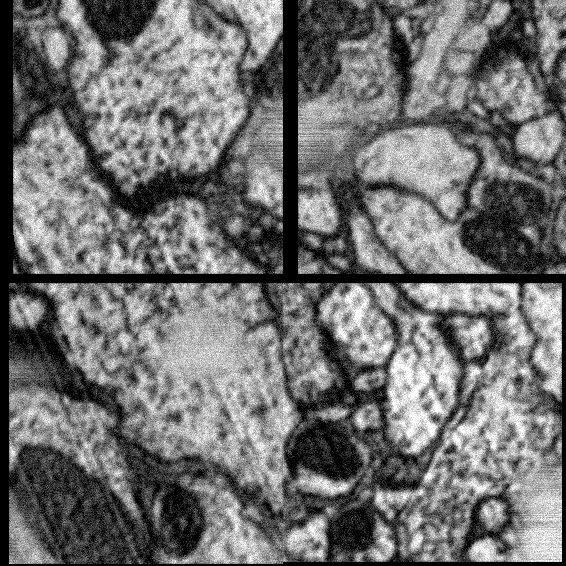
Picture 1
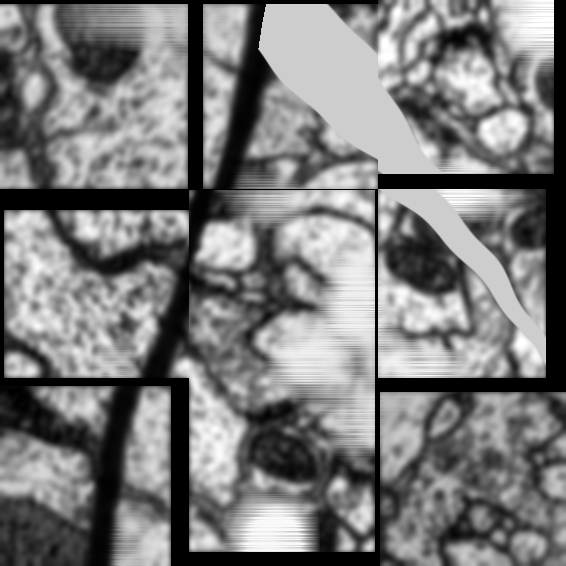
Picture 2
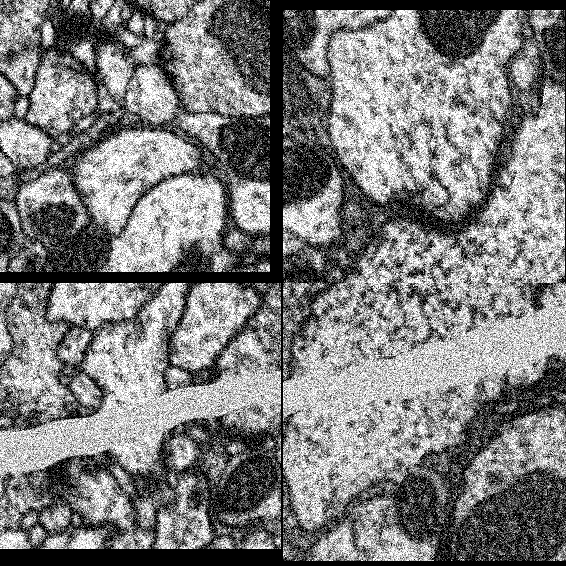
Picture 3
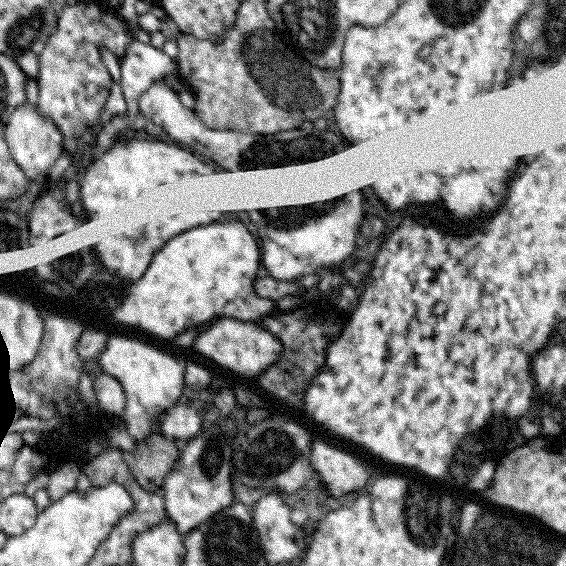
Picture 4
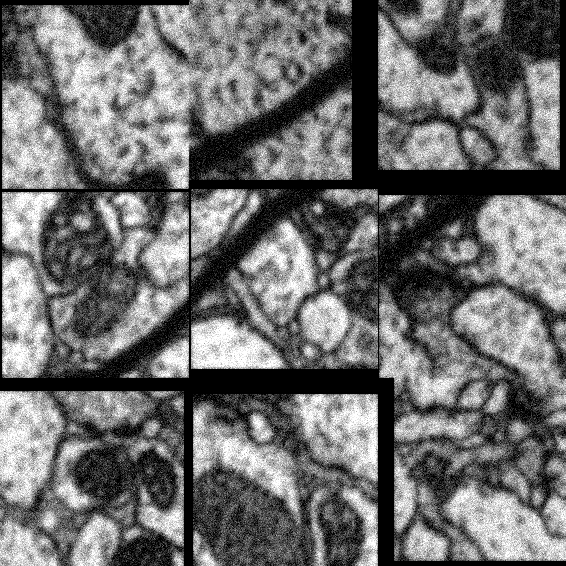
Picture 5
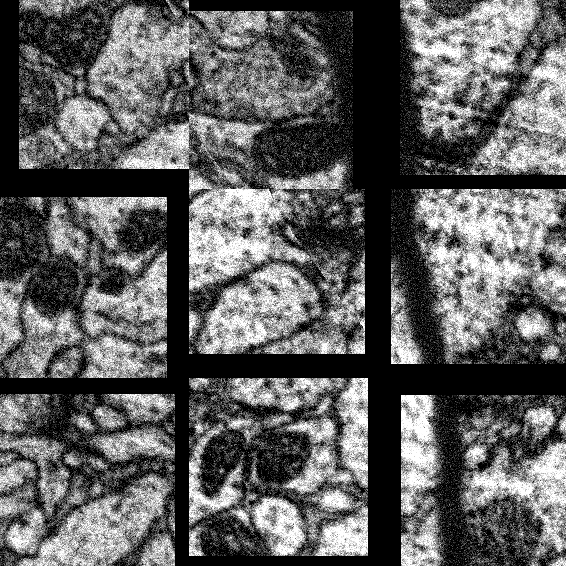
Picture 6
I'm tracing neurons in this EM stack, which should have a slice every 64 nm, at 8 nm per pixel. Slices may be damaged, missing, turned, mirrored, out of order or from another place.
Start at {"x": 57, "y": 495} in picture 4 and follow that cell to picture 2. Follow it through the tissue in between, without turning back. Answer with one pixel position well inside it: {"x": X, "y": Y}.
{"x": 481, "y": 518}

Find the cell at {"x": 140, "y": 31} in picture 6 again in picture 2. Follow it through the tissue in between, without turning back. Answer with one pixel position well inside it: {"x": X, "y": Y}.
{"x": 466, "y": 76}

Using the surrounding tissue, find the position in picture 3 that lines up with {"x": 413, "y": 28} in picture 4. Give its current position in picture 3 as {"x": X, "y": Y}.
{"x": 404, "y": 40}

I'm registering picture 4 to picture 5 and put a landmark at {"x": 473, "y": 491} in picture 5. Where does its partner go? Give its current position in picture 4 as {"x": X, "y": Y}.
{"x": 108, "y": 485}

